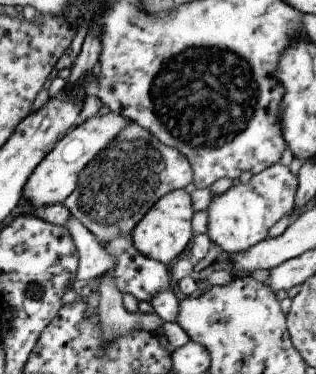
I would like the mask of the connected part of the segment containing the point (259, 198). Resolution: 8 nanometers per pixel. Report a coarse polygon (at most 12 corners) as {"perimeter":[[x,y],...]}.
{"perimeter":[[279,161],[213,196],[208,237],[251,248],[296,208],[298,175]]}

